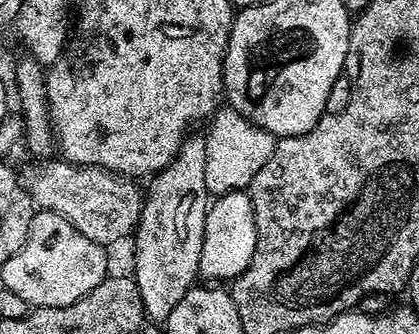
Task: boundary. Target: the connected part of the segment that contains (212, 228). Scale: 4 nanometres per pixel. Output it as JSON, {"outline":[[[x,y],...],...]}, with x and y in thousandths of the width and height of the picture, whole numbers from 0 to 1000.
{"outline":[[[582,572],[527,578],[499,611],[482,716],[477,829],[496,847],[551,847],[597,787],[611,749],[611,659],[601,593]]]}

